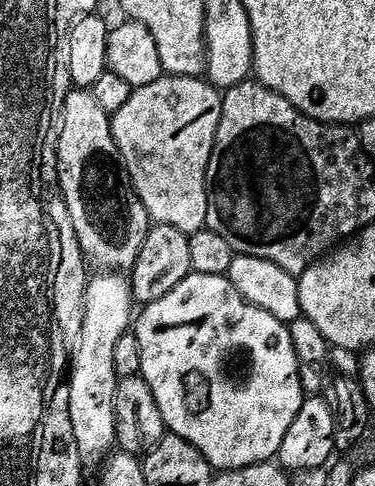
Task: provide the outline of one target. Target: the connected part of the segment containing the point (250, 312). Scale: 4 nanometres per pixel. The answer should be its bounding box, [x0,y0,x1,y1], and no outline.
[134,271,304,470]

